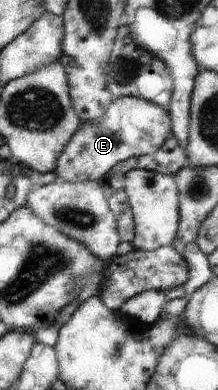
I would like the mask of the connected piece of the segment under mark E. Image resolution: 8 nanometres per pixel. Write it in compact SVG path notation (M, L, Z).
M130 96L116 98L99 119L79 124L79 130L59 156L55 169L59 179L74 183L98 181L126 159L153 155L172 135L168 108Z

